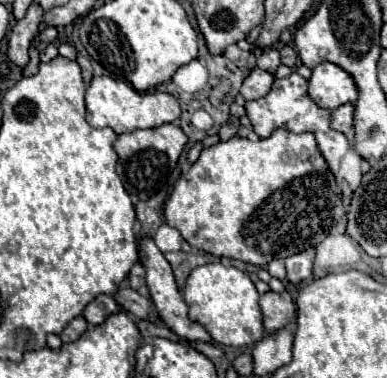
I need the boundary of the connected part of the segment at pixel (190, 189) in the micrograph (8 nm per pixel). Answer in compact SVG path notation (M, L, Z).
M275 129L271 133L271 137L267 139L259 139L259 141L249 141L249 139L243 139L243 137L231 137L229 141L225 143L215 143L207 149L201 151L199 159L191 165L191 169L187 171L187 175L183 175L175 189L171 191L167 203L165 203L165 223L169 227L175 227L179 229L179 233L183 235L183 239L191 245L191 247L197 247L197 249L203 249L211 255L217 255L217 257L229 257L229 259L239 259L239 261L245 261L245 263L251 263L251 265L267 265L269 261L273 259L285 259L289 255L295 255L295 253L301 253L309 247L315 247L319 245L325 235L329 233L331 225L333 225L333 209L337 207L337 195L339 195L339 187L335 183L335 177L325 161L325 157L321 155L319 147L317 147L317 141L315 141L315 135L313 133L291 133L287 129Z

